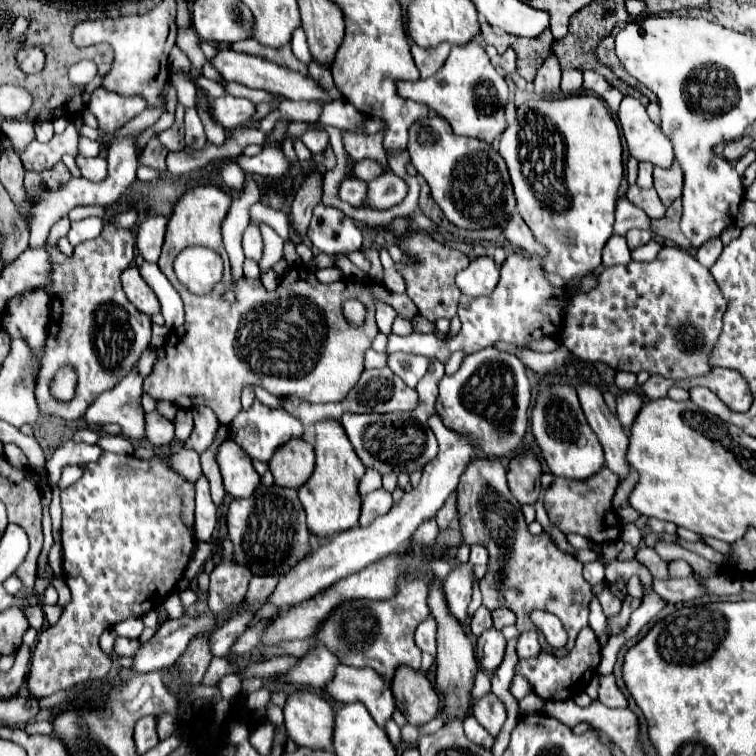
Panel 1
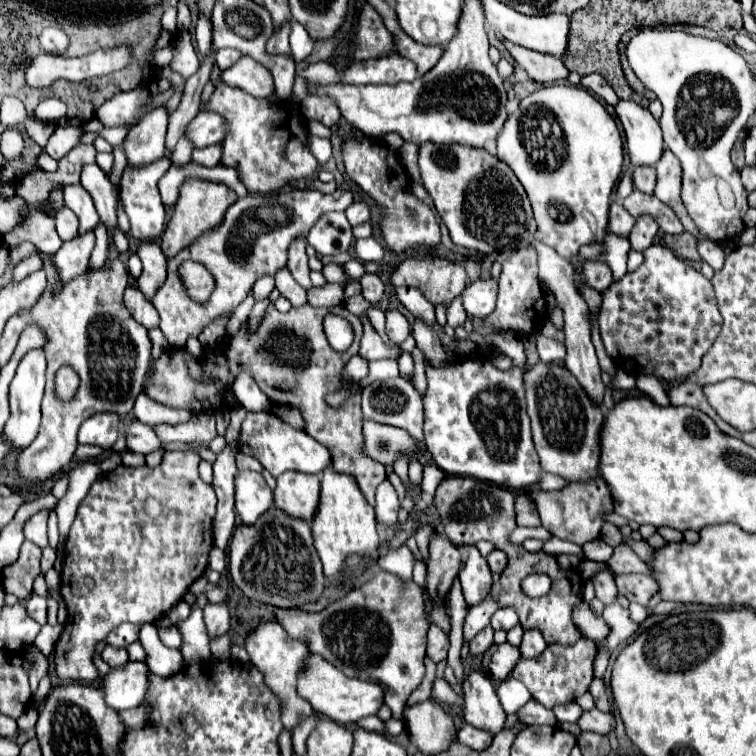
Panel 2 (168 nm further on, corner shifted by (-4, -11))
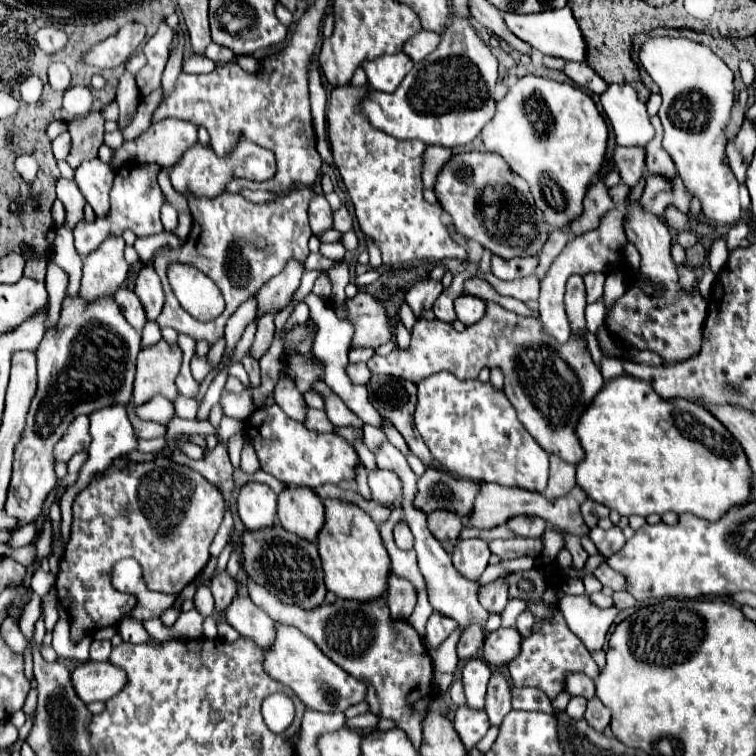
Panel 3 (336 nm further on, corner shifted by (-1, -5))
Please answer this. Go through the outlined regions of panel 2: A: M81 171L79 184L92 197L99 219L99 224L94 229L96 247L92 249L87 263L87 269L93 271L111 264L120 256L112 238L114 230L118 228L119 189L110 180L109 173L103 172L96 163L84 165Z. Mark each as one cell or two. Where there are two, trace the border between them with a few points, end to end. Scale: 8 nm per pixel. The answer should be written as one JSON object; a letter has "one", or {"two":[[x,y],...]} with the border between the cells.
{"A":{"two":[[99,223],[103,225],[107,232],[107,263]]}}

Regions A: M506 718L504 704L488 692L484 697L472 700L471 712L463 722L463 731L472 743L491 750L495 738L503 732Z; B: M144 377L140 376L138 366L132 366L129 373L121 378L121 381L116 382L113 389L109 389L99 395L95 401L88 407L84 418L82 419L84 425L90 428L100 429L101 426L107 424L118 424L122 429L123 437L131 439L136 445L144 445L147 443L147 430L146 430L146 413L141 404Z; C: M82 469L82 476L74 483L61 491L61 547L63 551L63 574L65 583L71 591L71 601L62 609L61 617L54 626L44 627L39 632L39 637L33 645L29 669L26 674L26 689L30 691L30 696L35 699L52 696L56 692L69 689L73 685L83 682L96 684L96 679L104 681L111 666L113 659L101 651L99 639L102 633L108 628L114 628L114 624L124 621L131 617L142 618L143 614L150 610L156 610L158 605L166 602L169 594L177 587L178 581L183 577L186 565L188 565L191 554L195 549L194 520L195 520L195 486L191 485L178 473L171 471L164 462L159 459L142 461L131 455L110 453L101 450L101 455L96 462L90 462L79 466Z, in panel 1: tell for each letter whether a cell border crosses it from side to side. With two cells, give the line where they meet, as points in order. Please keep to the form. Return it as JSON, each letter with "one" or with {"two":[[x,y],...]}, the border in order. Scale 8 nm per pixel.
{"A":{"two":[[470,712],[482,725],[495,737]]},"B":"one","C":"one"}

